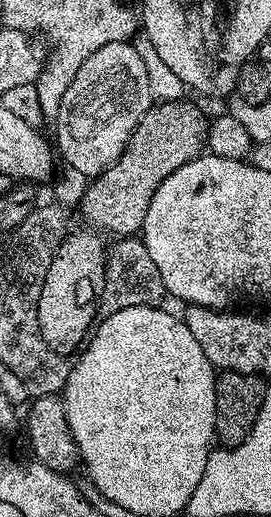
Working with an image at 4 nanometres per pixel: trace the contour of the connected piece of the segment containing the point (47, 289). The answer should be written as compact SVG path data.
M78 231L75 235L74 232L67 234L50 258L44 289L38 294L38 328L47 351L55 356L73 356L87 342L95 326L98 298L104 289L106 252L100 236L90 231Z

